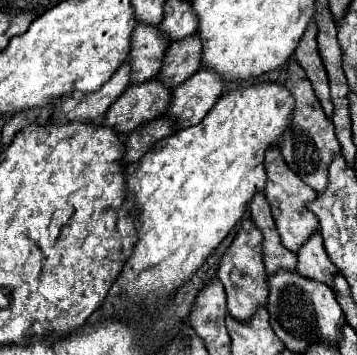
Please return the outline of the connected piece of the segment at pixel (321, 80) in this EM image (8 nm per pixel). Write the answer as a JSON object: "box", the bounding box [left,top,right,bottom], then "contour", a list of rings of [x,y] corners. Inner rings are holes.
{"box":[294,22,334,118],"contour":[[[310,22],[304,38],[300,40],[294,56],[296,56],[296,62],[304,68],[308,80],[312,82],[312,88],[314,88],[314,94],[316,98],[320,100],[324,112],[328,118],[332,118],[334,114],[334,106],[332,106],[332,100],[330,100],[330,88],[328,88],[328,74],[322,66],[322,60],[320,60],[320,54],[318,54],[318,44],[316,44],[316,34],[318,34],[318,28],[316,28],[316,22]]]}

